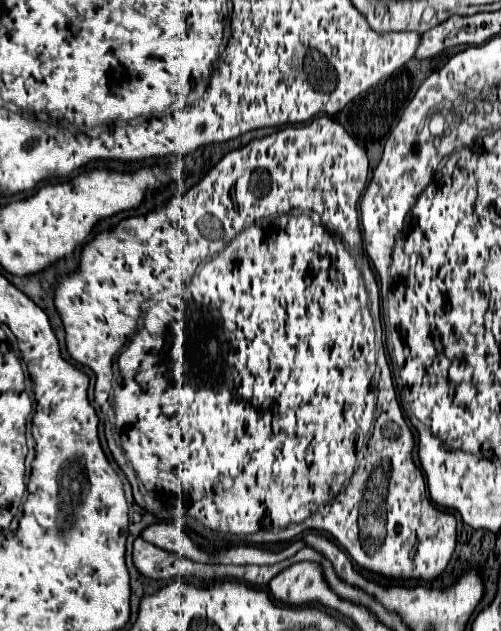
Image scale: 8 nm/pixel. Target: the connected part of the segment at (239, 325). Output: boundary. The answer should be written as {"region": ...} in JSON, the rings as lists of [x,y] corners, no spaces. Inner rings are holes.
{"region":[[[320,116],[302,128],[288,126],[270,136],[252,140],[244,148],[228,152],[184,196],[174,196],[156,210],[150,210],[140,216],[124,218],[114,228],[96,232],[94,238],[88,240],[86,246],[82,248],[76,270],[56,276],[54,304],[66,328],[66,350],[72,360],[80,362],[82,366],[88,366],[96,374],[94,396],[102,412],[106,414],[112,408],[112,402],[110,402],[110,392],[112,392],[112,382],[114,382],[112,360],[118,348],[124,344],[124,340],[136,330],[136,322],[142,314],[142,304],[148,300],[148,306],[144,310],[144,324],[140,332],[136,332],[130,338],[128,348],[118,356],[118,388],[114,392],[114,416],[116,416],[116,428],[124,436],[122,448],[114,442],[112,434],[106,434],[108,448],[116,464],[120,466],[120,470],[126,474],[128,482],[132,484],[134,498],[138,504],[142,504],[142,496],[138,492],[138,478],[140,478],[148,494],[176,490],[176,516],[194,534],[204,536],[210,542],[218,542],[218,540],[236,542],[250,534],[272,530],[272,528],[274,528],[274,542],[288,542],[294,536],[304,534],[306,530],[318,530],[332,536],[348,552],[348,556],[352,556],[352,560],[368,572],[374,572],[392,580],[400,580],[400,578],[402,580],[434,580],[436,576],[444,572],[444,568],[448,566],[454,554],[456,518],[448,512],[438,510],[426,494],[426,480],[422,476],[422,470],[414,464],[414,458],[412,458],[416,440],[410,426],[406,424],[402,416],[402,408],[398,404],[396,390],[392,384],[392,371],[383,340],[380,289],[369,260],[364,256],[360,224],[358,224],[358,200],[364,194],[366,184],[368,184],[366,152],[356,144],[356,140],[338,122],[334,122],[328,116]],[[312,210],[328,210],[328,228],[322,222],[316,224],[312,216],[306,214]],[[214,220],[218,220],[218,224],[222,224],[222,230],[224,230],[224,240],[220,242],[216,242],[212,236],[212,226],[216,224]],[[378,462],[382,462],[384,484],[378,496],[372,496],[370,516],[362,514],[362,534],[364,534],[364,544],[362,544],[360,530],[358,530],[360,508],[366,496],[368,478],[374,474],[374,468]]]}

